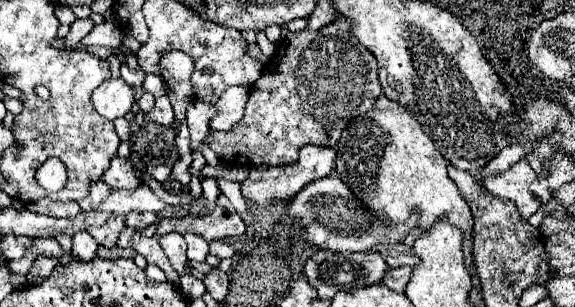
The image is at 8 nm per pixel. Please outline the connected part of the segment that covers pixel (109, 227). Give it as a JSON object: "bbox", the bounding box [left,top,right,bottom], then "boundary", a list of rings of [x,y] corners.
{"bbox":[88,214,124,248],"boundary":[[[112,214],[102,226],[92,226],[88,228],[88,234],[102,246],[106,248],[114,248],[116,242],[118,242],[118,234],[124,226],[124,218],[118,216],[118,214]]]}

